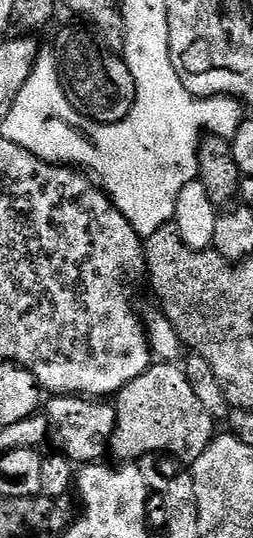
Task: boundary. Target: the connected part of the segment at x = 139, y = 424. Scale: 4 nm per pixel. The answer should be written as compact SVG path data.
M153 364L142 376L130 380L115 395L116 427L110 443L111 453L117 454L120 460L140 460L143 454L173 454L176 458L185 458L188 464L195 462L198 456L212 443L214 419L202 408L198 396L194 396L194 388L186 380L183 369L176 364Z

